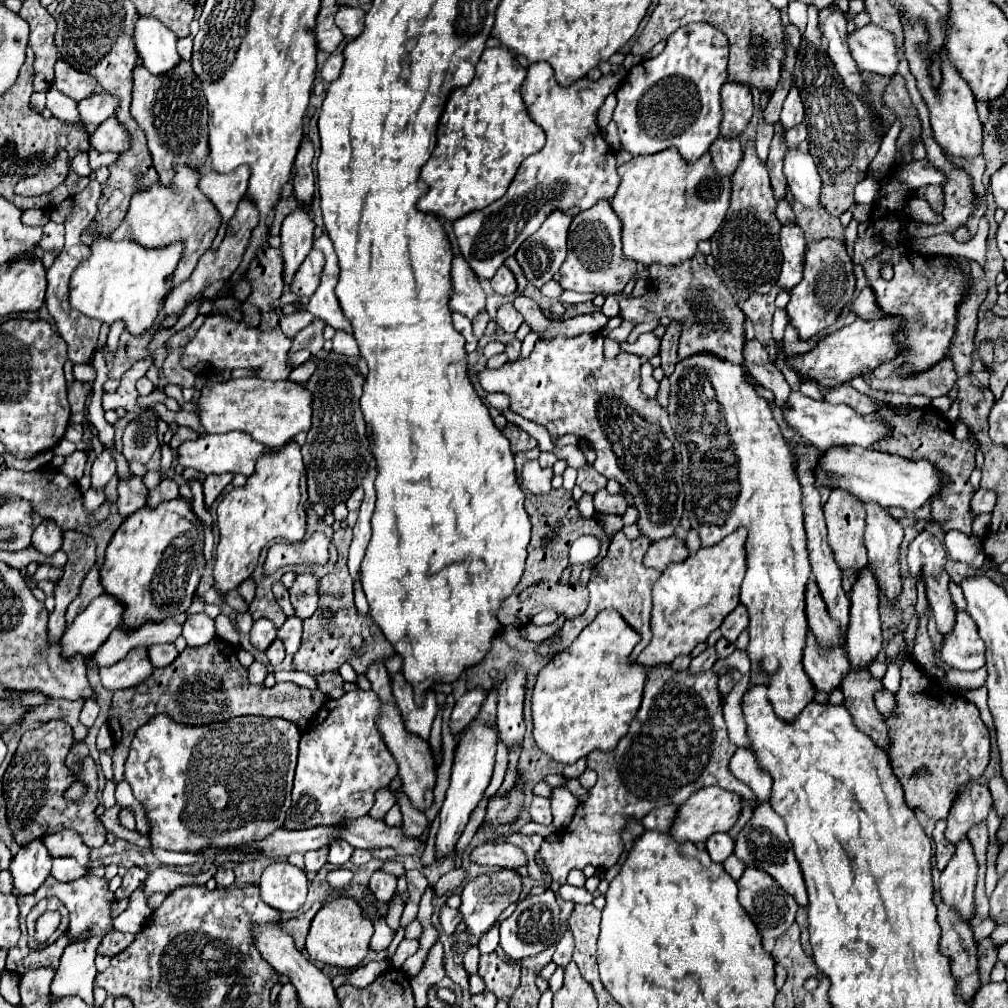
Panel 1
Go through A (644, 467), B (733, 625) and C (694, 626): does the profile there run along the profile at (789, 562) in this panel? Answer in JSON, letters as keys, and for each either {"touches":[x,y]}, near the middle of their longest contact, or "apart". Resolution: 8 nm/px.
{"A":{"touches":[680,459]},"B":{"touches":[747,612]},"C":{"touches":[744,551]}}

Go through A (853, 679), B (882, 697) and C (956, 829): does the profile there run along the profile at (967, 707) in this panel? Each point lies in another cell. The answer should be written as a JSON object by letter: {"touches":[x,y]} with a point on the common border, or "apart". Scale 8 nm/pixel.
{"A":{"touches":[886,731]},"B":{"touches":[895,708]},"C":{"touches":[958,796]}}

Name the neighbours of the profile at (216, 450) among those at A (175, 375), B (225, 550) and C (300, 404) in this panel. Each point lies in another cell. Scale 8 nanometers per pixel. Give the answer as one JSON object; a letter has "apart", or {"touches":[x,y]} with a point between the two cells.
{"A":"apart","B":{"touches":[256,462]},"C":{"touches":[241,432]}}

